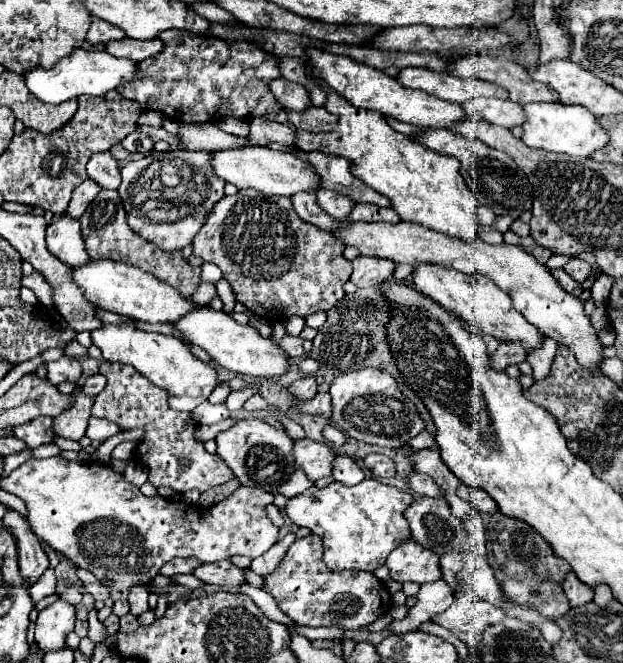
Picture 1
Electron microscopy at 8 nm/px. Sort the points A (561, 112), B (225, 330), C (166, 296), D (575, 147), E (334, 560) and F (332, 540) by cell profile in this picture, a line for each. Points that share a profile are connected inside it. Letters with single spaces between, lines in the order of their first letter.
A D
B
C
E F

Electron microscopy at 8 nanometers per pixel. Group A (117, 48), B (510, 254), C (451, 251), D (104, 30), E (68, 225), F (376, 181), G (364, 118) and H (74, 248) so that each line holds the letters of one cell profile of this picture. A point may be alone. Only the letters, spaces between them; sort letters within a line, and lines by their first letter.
A
B C
D
E H
F G

